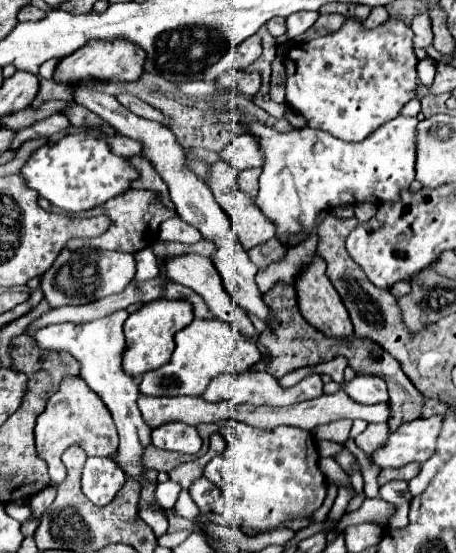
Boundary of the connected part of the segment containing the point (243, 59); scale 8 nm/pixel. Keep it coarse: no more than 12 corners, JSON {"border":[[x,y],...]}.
{"border":[[251,35],[237,47],[237,69],[247,69],[261,55],[261,37]]}

